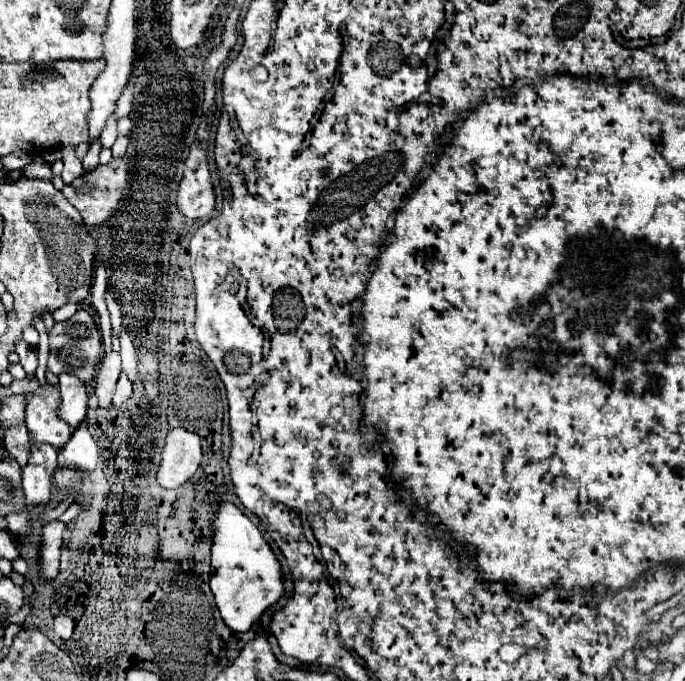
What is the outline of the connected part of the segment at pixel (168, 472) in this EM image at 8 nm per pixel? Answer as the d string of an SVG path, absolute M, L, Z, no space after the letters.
M182 427L170 429L162 451L158 483L166 489L180 487L196 473L200 463L202 463L200 437Z

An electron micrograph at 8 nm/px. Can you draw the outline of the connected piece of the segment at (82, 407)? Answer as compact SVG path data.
M60 373L58 375L60 383L60 417L62 421L66 421L72 429L76 429L82 419L86 417L86 409L88 409L88 393L86 393L86 385L80 383L80 379L76 375L70 373Z

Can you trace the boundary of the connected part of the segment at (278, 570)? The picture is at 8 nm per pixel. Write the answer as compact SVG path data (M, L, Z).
M228 501L218 509L212 527L214 545L210 559L210 589L216 597L216 605L224 623L236 633L246 633L266 609L282 599L284 573L280 561L264 541L258 527L234 503Z

